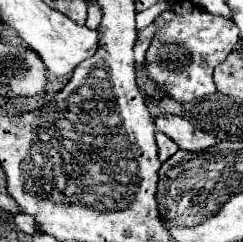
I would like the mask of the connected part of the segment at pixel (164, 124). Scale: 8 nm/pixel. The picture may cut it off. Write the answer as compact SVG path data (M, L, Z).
M171 113L157 115L155 125L161 133L165 133L169 139L173 139L179 145L179 149L185 149L185 151L203 151L217 143L215 137L195 129L189 121L185 121L179 115L171 115Z

